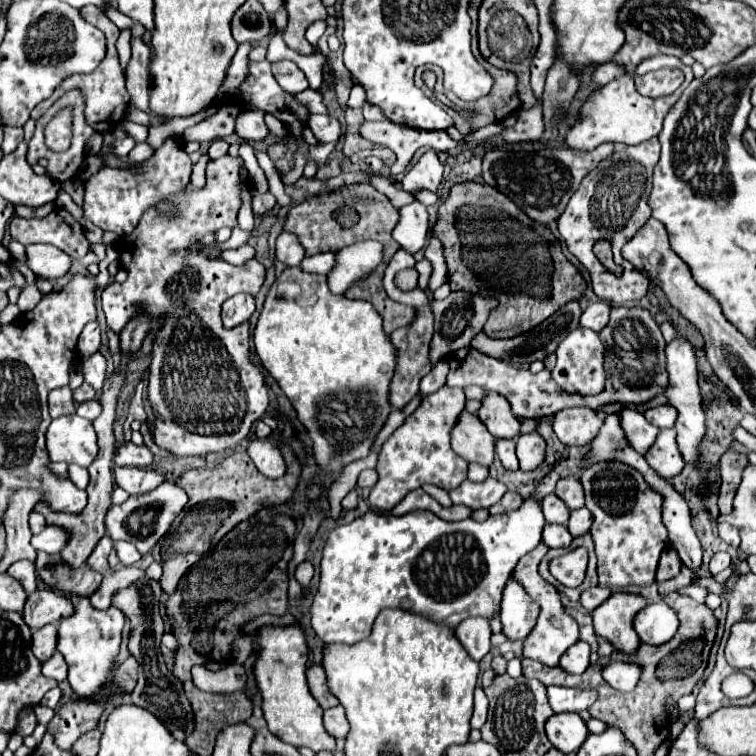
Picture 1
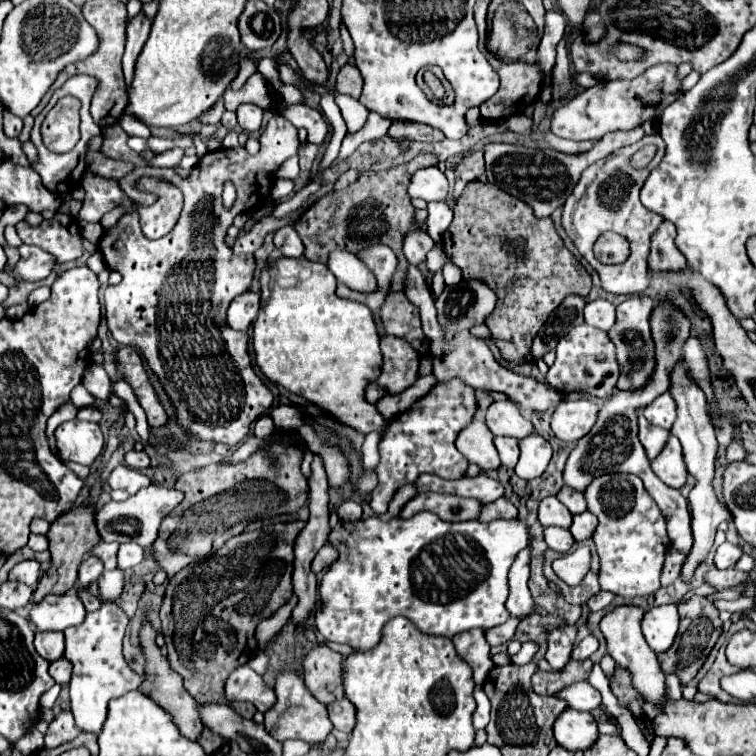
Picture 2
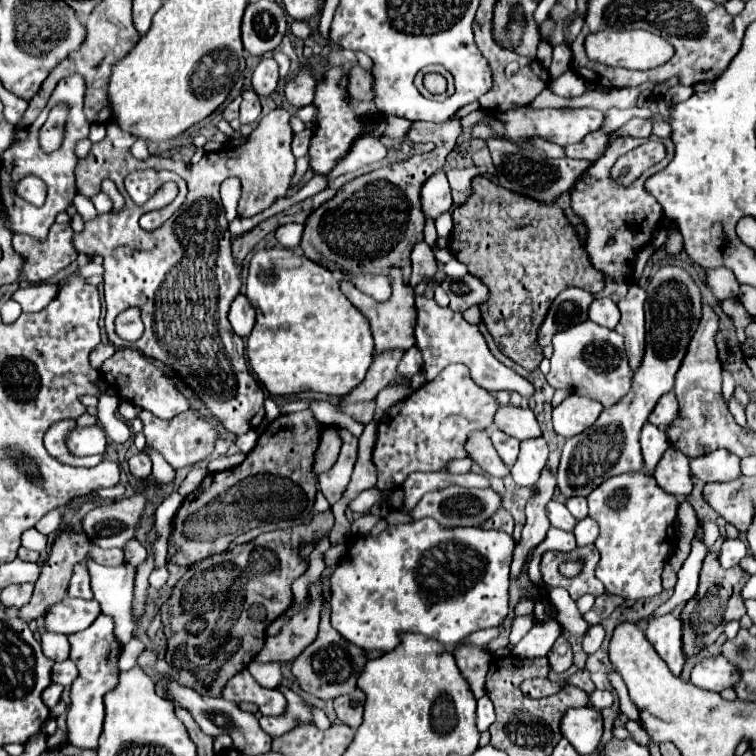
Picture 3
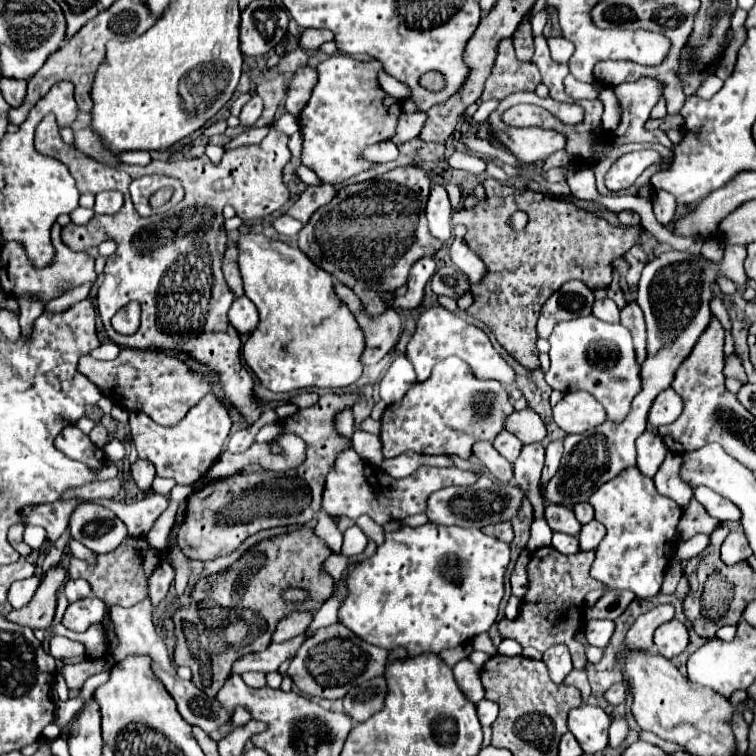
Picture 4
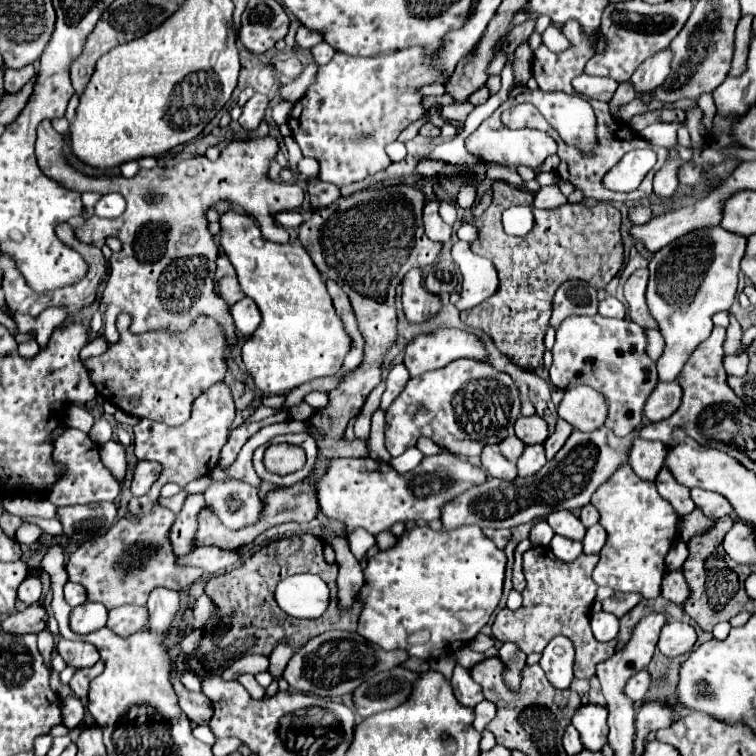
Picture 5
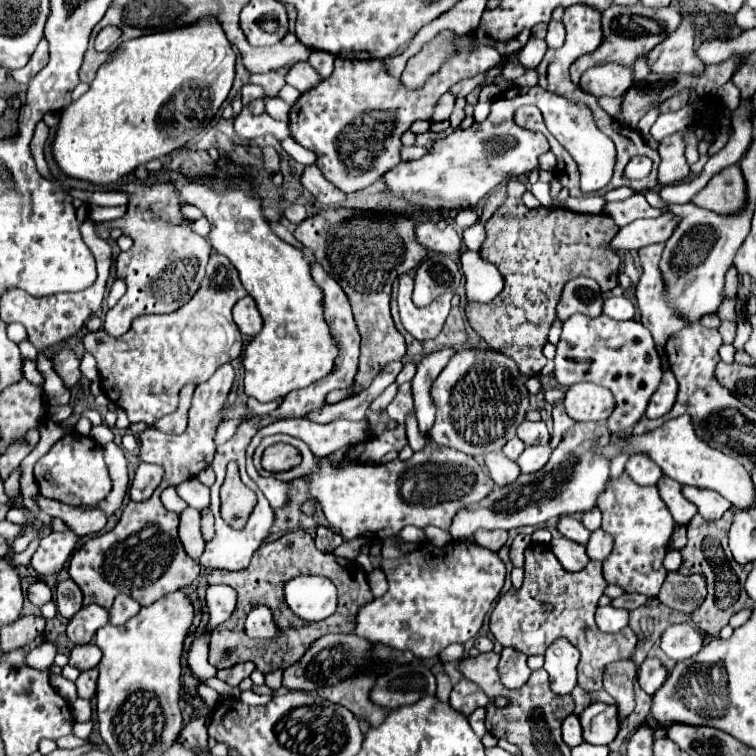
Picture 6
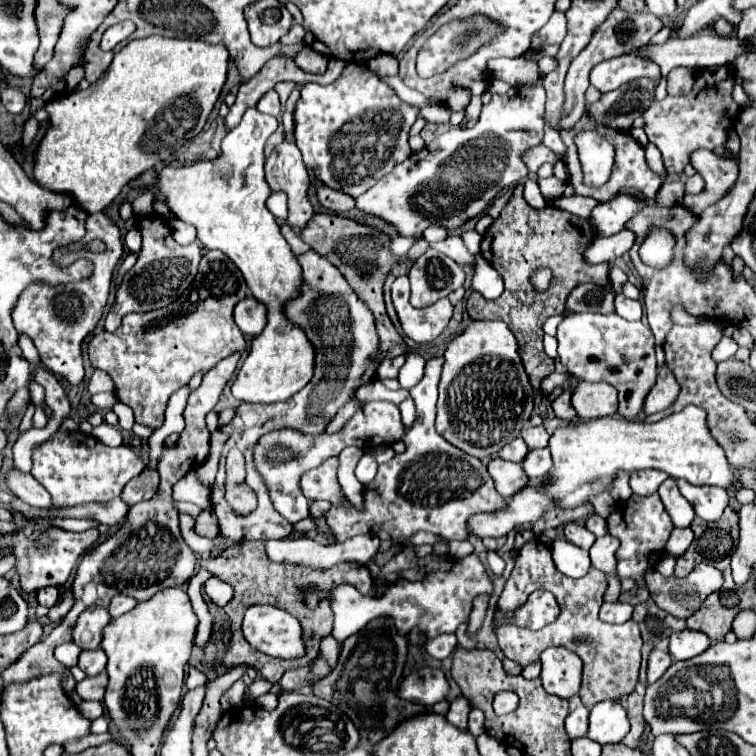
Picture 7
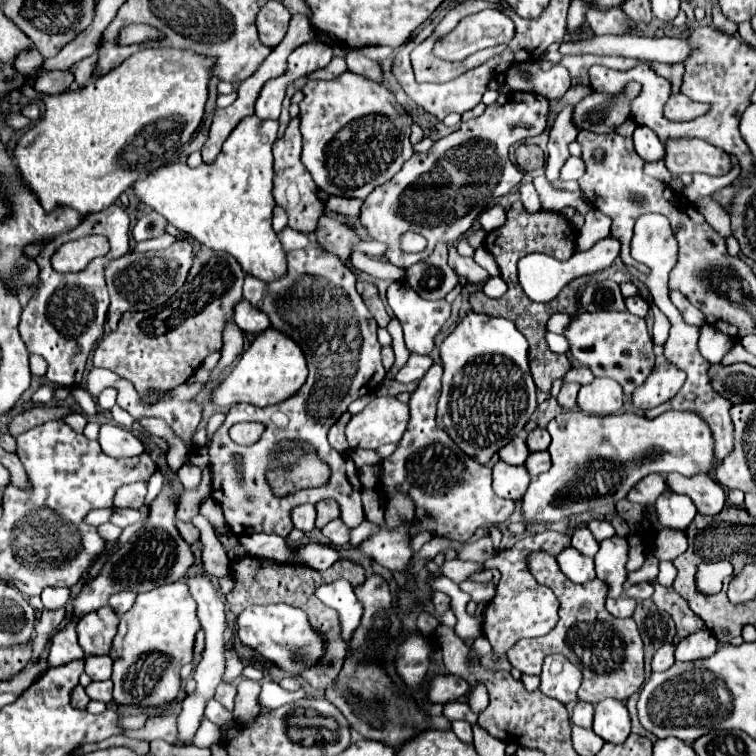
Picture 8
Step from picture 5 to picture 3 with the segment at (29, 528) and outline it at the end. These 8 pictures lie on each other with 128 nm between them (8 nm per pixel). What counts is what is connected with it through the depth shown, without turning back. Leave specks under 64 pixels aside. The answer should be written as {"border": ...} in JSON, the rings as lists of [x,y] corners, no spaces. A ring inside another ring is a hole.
{"border":[[[30,528],[22,534],[22,546],[26,546],[28,550],[36,550],[36,552],[44,552],[48,548],[46,536],[40,534],[36,528]]]}

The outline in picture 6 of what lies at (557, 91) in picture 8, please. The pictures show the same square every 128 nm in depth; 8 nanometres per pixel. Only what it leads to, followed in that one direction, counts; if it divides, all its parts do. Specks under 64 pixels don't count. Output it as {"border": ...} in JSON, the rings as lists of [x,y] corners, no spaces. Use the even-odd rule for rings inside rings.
{"border":[[[472,34],[454,38],[456,54],[450,56],[424,86],[406,88],[384,68],[384,60],[334,60],[334,72],[312,90],[304,92],[290,110],[290,136],[316,152],[316,166],[336,188],[350,194],[370,186],[400,162],[400,136],[416,122],[428,120],[438,98],[452,84],[486,72],[500,60],[494,46],[478,42]]]}

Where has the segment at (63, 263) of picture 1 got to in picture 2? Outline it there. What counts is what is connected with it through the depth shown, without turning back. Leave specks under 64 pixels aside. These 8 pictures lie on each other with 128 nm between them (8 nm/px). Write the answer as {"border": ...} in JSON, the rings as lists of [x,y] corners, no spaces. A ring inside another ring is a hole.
{"border":[[[22,244],[18,248],[20,252],[20,260],[12,272],[14,278],[24,280],[24,282],[38,282],[50,276],[50,272],[56,266],[56,260],[52,254],[48,254],[46,250],[38,248],[38,246],[26,246]]]}

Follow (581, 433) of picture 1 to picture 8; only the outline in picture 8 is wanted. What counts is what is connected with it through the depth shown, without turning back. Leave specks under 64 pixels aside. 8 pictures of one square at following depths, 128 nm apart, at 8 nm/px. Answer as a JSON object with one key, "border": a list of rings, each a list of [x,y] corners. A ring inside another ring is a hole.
{"border":[[[594,378],[578,392],[578,408],[586,414],[610,414],[624,406],[622,386],[610,378]]]}

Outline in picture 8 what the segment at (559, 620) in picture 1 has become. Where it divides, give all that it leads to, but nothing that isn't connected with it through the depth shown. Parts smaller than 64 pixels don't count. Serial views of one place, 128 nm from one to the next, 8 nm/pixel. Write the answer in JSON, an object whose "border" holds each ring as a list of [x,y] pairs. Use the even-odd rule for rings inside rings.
{"border":[[[550,654],[544,658],[540,678],[540,690],[546,696],[568,704],[576,700],[576,692],[582,682],[582,670],[566,660],[562,654]]]}

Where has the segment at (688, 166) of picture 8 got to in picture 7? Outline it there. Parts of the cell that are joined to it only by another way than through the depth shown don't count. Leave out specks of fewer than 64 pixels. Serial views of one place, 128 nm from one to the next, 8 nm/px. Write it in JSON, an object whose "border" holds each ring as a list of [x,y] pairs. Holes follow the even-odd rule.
{"border":[[[696,150],[690,156],[690,162],[702,174],[706,186],[704,192],[696,196],[684,196],[684,208],[692,214],[700,214],[704,208],[722,200],[722,196],[726,196],[726,192],[734,186],[738,178],[738,164],[736,160],[722,158],[710,150]]]}

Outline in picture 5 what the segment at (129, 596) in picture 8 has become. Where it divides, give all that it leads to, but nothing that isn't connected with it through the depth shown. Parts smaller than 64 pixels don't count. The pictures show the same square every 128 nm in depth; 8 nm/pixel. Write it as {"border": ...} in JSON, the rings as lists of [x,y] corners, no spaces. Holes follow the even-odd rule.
{"border":[[[120,606],[108,612],[108,624],[112,632],[128,638],[140,630],[148,628],[148,610],[140,606]]]}

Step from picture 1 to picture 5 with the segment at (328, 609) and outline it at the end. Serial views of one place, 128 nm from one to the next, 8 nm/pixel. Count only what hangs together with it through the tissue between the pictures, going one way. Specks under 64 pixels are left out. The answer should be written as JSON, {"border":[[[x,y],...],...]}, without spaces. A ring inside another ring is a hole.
{"border":[[[414,526],[406,530],[398,542],[378,552],[366,562],[364,584],[358,590],[362,612],[358,620],[358,634],[378,644],[384,650],[408,650],[416,658],[436,658],[440,654],[452,654],[456,648],[470,642],[490,620],[502,596],[506,554],[496,548],[490,538],[478,526],[460,526],[456,530],[432,530],[430,526]],[[418,630],[428,630],[430,638],[426,644],[408,644],[408,636]]]}

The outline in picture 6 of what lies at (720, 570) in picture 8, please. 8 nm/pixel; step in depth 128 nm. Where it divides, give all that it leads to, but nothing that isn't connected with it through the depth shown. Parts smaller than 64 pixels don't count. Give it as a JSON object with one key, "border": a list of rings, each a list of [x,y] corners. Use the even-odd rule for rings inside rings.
{"border":[[[670,572],[666,576],[666,582],[662,584],[662,590],[658,594],[658,600],[672,610],[680,610],[686,614],[692,614],[706,598],[706,586],[702,582],[702,576],[682,576],[678,572]]]}

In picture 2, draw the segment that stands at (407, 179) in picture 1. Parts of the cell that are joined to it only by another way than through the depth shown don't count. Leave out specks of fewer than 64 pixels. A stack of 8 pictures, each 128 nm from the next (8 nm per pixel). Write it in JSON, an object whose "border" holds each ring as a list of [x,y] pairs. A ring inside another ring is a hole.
{"border":[[[438,166],[420,168],[420,170],[414,172],[414,176],[410,180],[408,194],[412,198],[422,198],[426,202],[446,200],[446,196],[448,196],[448,180],[438,170]]]}

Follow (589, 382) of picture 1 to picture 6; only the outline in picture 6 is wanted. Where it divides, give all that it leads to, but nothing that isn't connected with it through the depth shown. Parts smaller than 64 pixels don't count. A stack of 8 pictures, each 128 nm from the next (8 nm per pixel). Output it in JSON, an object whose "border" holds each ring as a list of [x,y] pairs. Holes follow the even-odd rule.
{"border":[[[574,314],[564,322],[560,342],[556,346],[554,376],[560,386],[594,382],[608,388],[616,400],[616,408],[608,418],[608,428],[610,432],[620,434],[630,430],[644,416],[648,400],[660,384],[662,364],[650,330],[646,330],[638,320],[620,322],[606,314],[600,314],[598,318]],[[618,452],[612,460],[610,460],[610,476],[620,476],[622,470],[624,470],[624,464],[628,460],[628,454],[626,452]]]}

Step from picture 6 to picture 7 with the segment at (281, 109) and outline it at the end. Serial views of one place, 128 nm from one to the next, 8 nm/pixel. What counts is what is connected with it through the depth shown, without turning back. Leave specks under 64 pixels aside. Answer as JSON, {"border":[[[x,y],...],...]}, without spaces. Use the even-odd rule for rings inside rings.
{"border":[[[270,90],[268,94],[264,94],[256,106],[260,112],[264,114],[270,114],[270,116],[278,116],[280,114],[280,100],[278,100],[278,94],[274,90]]]}

